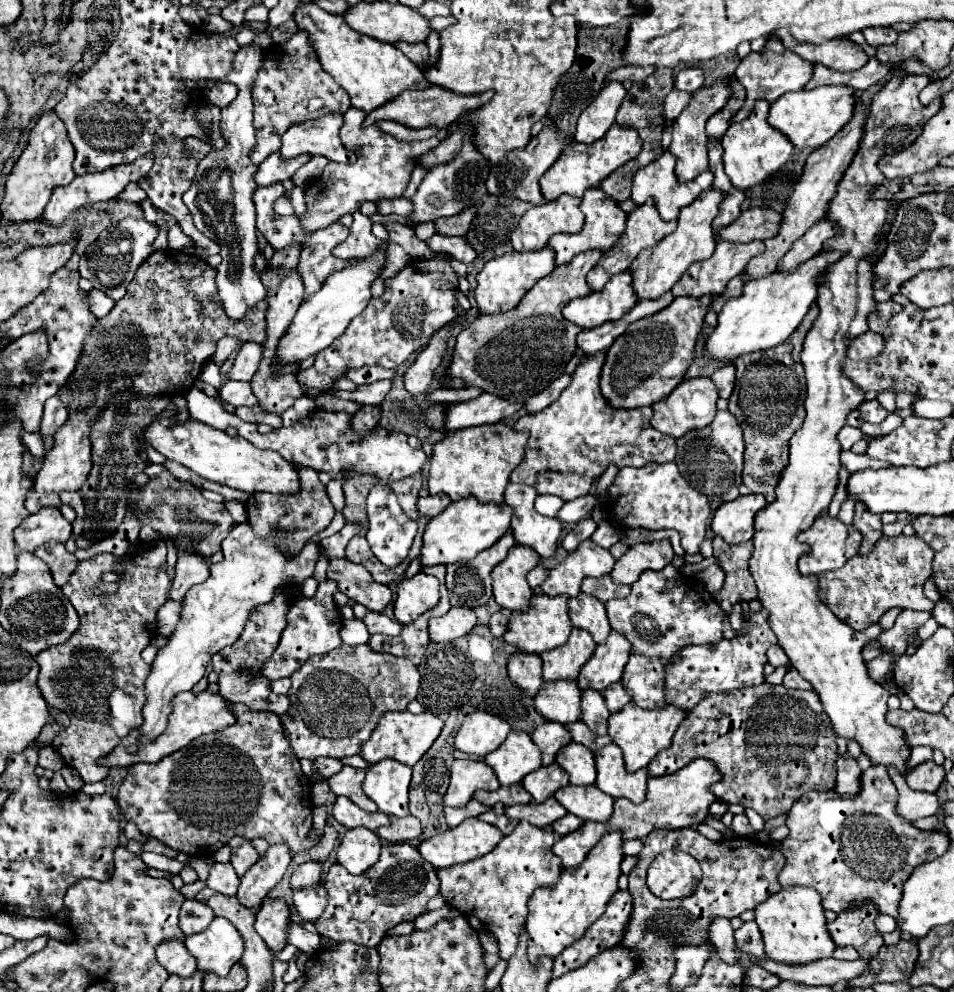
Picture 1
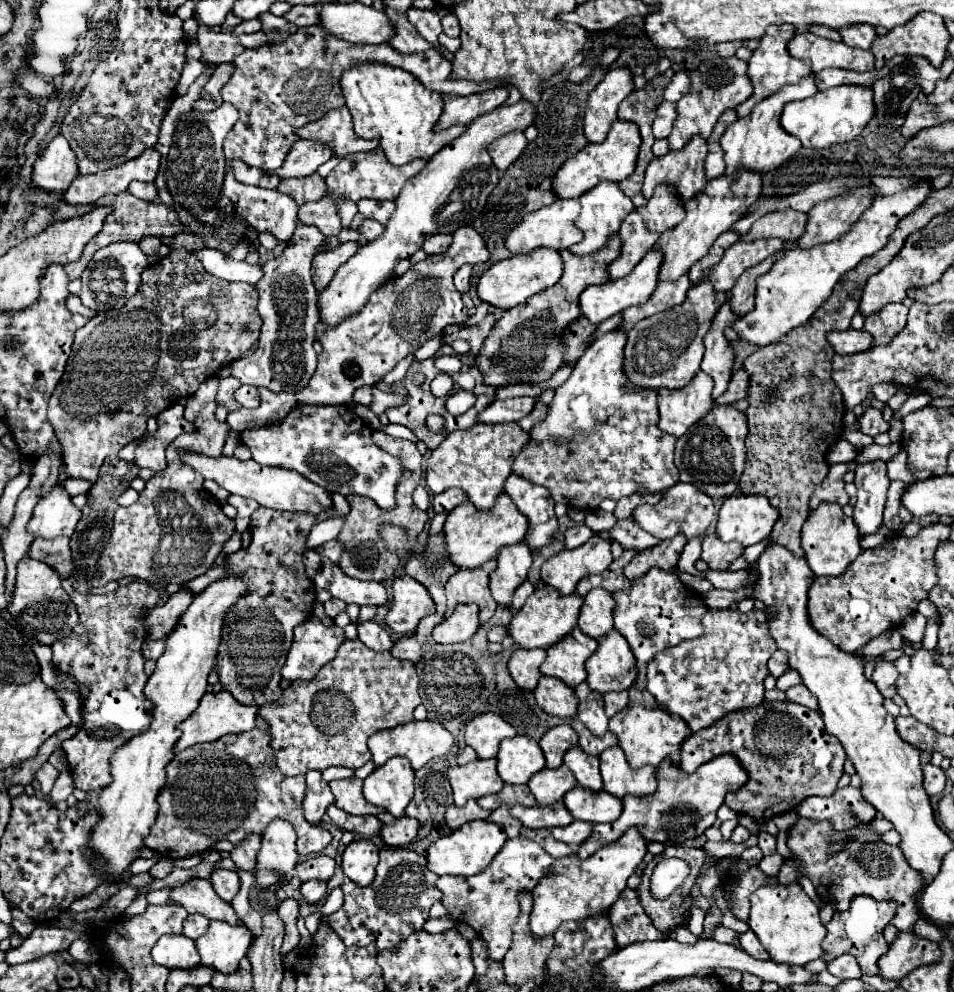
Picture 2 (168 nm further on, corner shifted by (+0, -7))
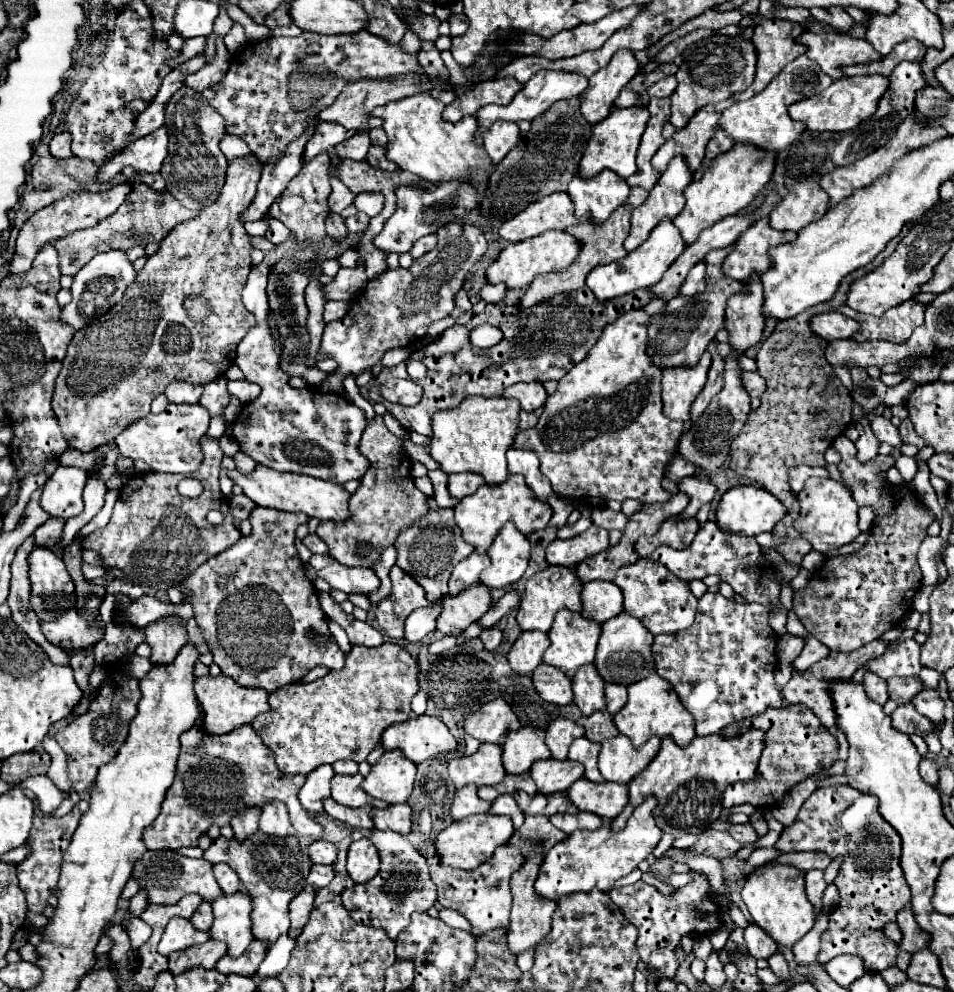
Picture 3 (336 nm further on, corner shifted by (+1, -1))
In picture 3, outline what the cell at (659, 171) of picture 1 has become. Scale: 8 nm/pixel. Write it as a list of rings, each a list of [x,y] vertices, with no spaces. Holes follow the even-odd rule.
[[[726,99],[720,101],[718,105],[708,105],[706,109],[698,109],[698,113],[694,113],[694,117],[686,123],[686,129],[676,131],[654,155],[652,165],[658,173],[662,173],[668,165],[668,161],[674,155],[684,155],[690,171],[696,171],[702,165],[704,159],[704,149],[708,145],[708,141],[714,137],[714,129],[718,129],[718,121],[720,115],[726,107],[730,107],[734,103],[734,99]]]

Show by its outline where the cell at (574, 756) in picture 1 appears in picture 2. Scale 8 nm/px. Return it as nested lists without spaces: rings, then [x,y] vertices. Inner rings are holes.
[[[571,747],[565,753],[565,765],[571,769],[571,773],[575,775],[577,783],[585,789],[591,791],[601,791],[603,783],[601,783],[601,775],[599,775],[599,759],[587,755],[581,747]]]

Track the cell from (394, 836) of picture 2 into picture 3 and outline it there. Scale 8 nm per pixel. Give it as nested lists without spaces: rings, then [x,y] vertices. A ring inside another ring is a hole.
[[[402,803],[402,805],[390,805],[386,809],[372,809],[372,819],[374,819],[374,825],[382,831],[386,829],[392,829],[400,835],[408,835],[410,833],[410,805]]]

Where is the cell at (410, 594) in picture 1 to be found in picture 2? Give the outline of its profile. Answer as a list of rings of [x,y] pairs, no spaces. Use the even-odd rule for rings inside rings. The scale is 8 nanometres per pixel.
[[[403,575],[393,583],[393,605],[387,613],[387,625],[399,633],[409,635],[415,631],[417,623],[435,611],[435,603],[419,581]]]

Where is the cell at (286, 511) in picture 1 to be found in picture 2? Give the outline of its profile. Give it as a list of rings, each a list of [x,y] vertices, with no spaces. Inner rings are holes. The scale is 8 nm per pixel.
[[[257,507],[249,523],[249,547],[229,555],[231,575],[245,573],[249,579],[249,591],[227,613],[223,641],[215,663],[219,683],[241,705],[261,707],[275,703],[283,693],[279,687],[279,671],[293,641],[293,629],[313,613],[315,583],[305,573],[303,551],[305,539],[315,523],[315,515]]]

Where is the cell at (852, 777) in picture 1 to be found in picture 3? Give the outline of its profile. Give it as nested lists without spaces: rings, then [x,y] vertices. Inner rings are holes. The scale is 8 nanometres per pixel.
[[[848,785],[820,787],[804,801],[794,825],[784,829],[776,847],[782,853],[822,851],[832,859],[842,857],[838,877],[834,879],[834,885],[838,887],[838,893],[840,893],[840,901],[838,901],[838,907],[828,915],[828,929],[822,933],[820,951],[816,957],[818,963],[824,965],[826,961],[848,953],[848,955],[862,957],[866,971],[882,971],[896,965],[898,945],[894,945],[894,941],[890,941],[884,935],[884,925],[890,921],[896,921],[896,913],[910,901],[910,889],[902,877],[902,867],[900,867],[902,843],[900,843],[898,831],[878,813],[878,799],[866,793],[858,793]]]

